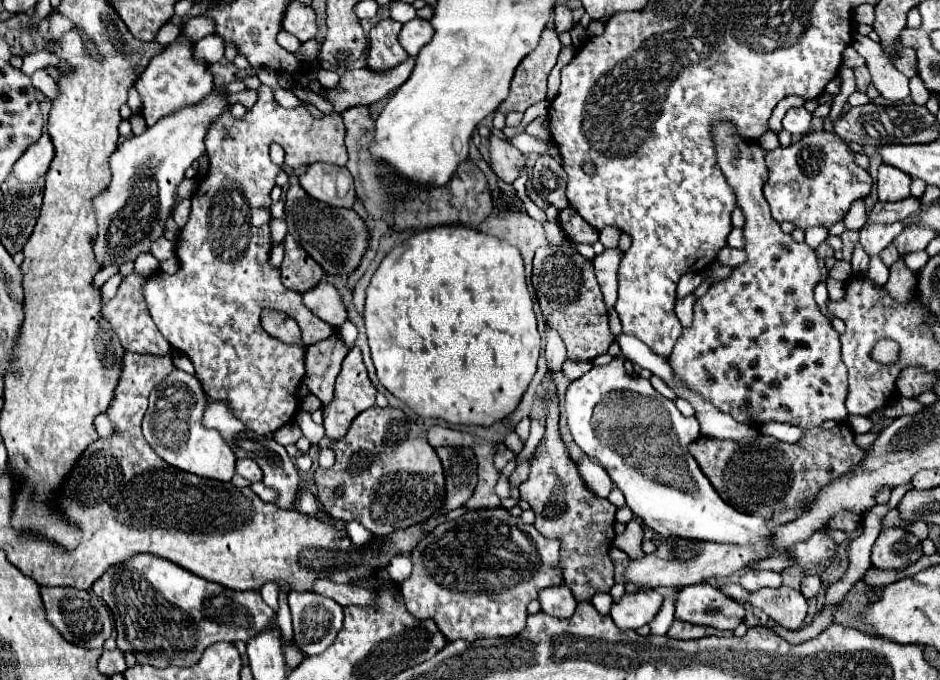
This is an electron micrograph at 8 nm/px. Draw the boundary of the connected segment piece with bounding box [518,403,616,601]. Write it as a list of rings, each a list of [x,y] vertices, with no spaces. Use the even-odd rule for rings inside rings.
[[[556,403],[548,405],[546,433],[540,441],[542,455],[532,461],[532,471],[522,483],[520,499],[528,501],[536,513],[534,527],[544,537],[560,539],[564,585],[572,591],[576,601],[590,601],[596,593],[608,593],[614,585],[614,567],[608,557],[608,547],[614,541],[614,515],[616,507],[608,499],[596,497],[580,479],[576,463],[568,457],[566,447],[558,433],[558,409]]]

